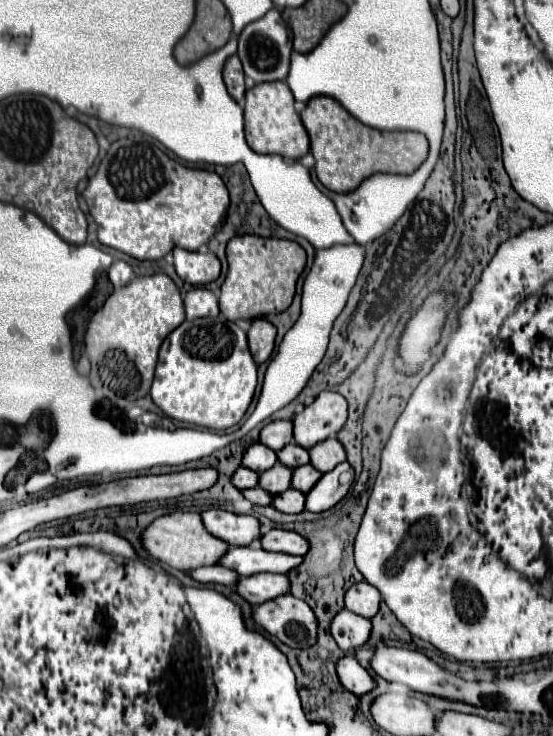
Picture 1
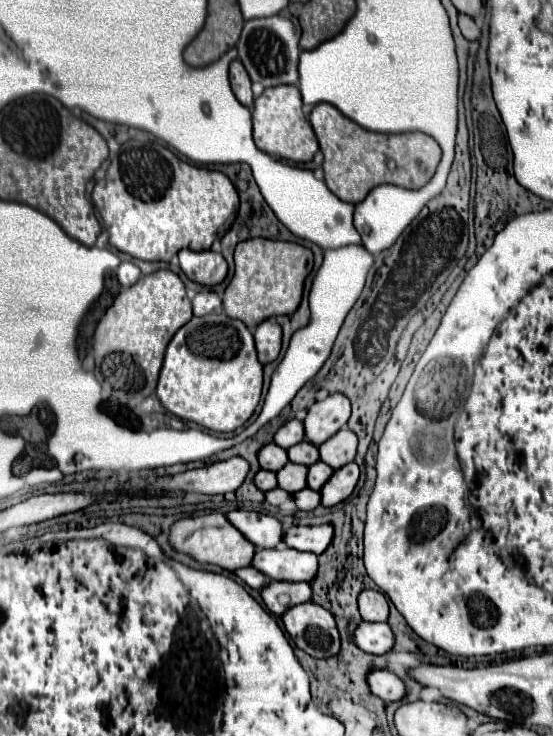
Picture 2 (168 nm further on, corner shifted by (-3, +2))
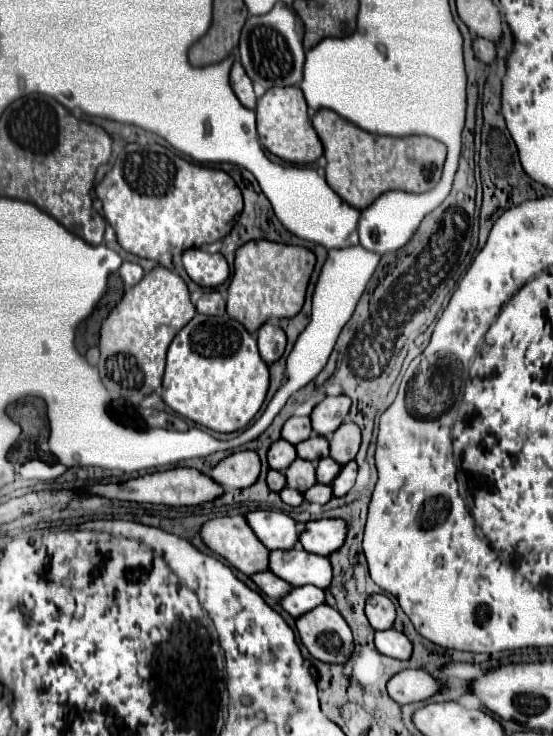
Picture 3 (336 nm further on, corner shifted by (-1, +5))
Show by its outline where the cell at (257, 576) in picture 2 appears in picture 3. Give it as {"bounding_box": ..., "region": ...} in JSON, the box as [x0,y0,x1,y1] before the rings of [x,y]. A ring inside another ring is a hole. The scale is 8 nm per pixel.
{"bounding_box":[250,570,290,598],"region":[[[270,570],[266,572],[256,572],[250,576],[252,582],[270,598],[280,598],[282,594],[286,594],[290,590],[290,584],[286,584],[284,580],[280,580],[278,576],[274,576]]]}

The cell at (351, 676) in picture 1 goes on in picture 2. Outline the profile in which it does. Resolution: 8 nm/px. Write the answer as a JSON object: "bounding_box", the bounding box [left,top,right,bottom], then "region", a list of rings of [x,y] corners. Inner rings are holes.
{"bounding_box":[368,669,406,703],"region":[[[380,669],[380,671],[372,671],[368,675],[368,683],[374,695],[378,695],[380,699],[384,699],[386,703],[392,701],[402,701],[406,697],[406,683],[392,671]]]}

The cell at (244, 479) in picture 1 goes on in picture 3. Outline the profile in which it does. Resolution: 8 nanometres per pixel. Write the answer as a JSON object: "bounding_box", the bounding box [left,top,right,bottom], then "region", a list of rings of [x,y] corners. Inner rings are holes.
{"bounding_box":[266,470,286,492],"region":[[[268,470],[266,480],[268,480],[268,488],[272,492],[280,492],[286,486],[286,476],[280,470]]]}

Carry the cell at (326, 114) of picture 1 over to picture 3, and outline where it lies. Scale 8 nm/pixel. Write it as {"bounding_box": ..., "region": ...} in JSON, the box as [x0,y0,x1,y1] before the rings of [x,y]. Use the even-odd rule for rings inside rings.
{"bounding_box":[312,110,446,210],"region":[[[318,110],[312,118],[312,126],[318,134],[318,138],[324,144],[324,156],[328,160],[326,164],[326,182],[328,186],[350,206],[362,210],[368,204],[374,202],[382,192],[388,190],[406,190],[406,192],[426,192],[434,188],[434,184],[440,180],[444,158],[446,158],[446,146],[430,136],[406,136],[406,138],[394,138],[394,136],[376,136],[364,132],[356,124],[344,120],[332,110]]]}

